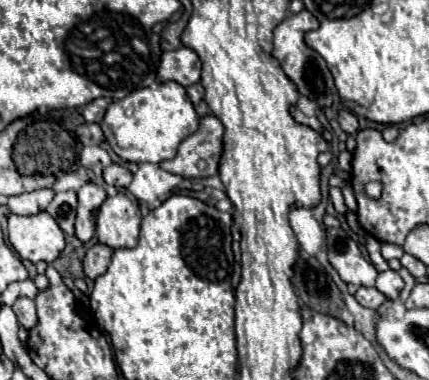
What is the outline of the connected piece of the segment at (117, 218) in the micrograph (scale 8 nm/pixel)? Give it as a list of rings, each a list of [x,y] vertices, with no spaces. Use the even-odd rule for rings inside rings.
[[[125,193],[107,197],[97,213],[97,239],[111,249],[135,247],[139,239],[141,211]]]

